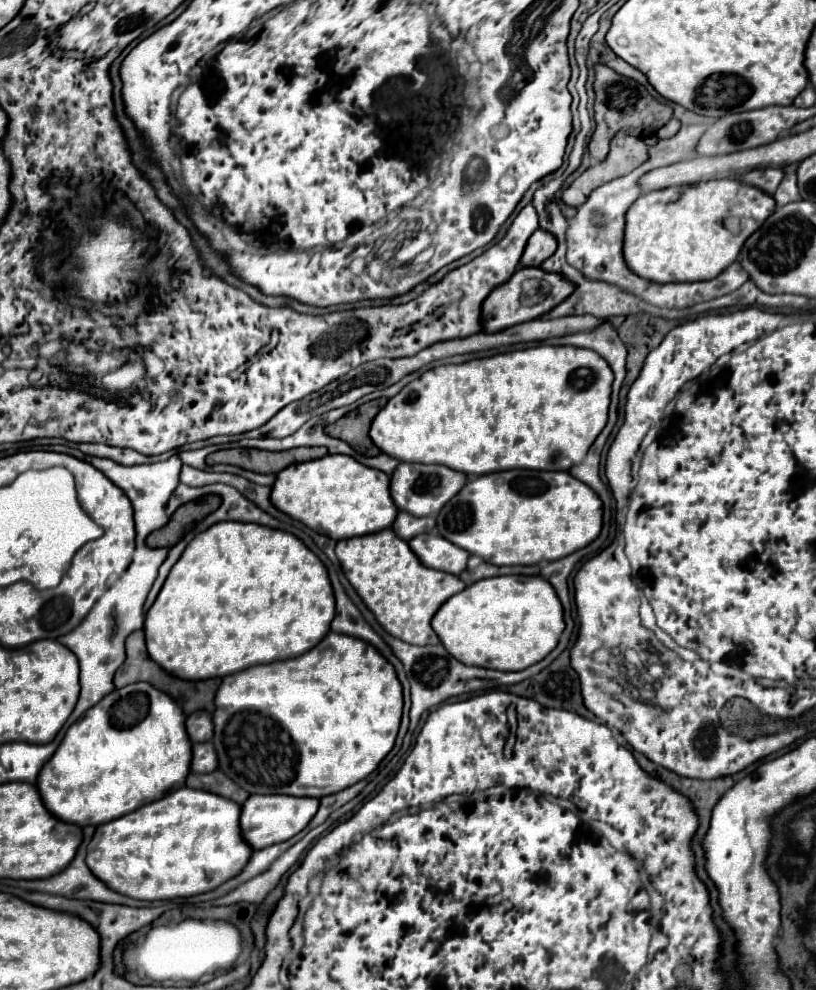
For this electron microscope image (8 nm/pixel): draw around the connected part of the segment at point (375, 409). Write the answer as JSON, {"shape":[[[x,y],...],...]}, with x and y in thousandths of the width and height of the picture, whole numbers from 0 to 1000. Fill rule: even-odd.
{"shape":[[[460,403],[460,405],[445,407],[442,411],[433,413],[415,425],[398,429],[398,437],[406,441],[420,443],[430,452],[435,452],[435,456],[440,456],[442,460],[464,460],[467,456],[455,445],[452,433],[455,433],[455,425],[472,411],[472,407],[474,407],[474,403]]]}

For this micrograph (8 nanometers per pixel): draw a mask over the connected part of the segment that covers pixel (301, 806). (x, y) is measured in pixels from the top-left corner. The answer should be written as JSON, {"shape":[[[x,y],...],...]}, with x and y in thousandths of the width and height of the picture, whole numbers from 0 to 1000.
{"shape":[[[308,803],[298,811],[295,821],[295,841],[298,847],[310,858],[322,858],[335,852],[344,852],[364,843],[369,837],[376,835],[376,831],[384,827],[384,823],[391,817],[391,807],[386,805],[357,805],[357,803]]]}

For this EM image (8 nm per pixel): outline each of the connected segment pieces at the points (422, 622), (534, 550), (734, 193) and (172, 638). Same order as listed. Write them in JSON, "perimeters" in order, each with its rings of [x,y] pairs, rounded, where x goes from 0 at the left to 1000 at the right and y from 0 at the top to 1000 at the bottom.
{"perimeters":[[[[479,534],[418,544],[411,559],[423,583],[430,587],[447,611],[460,619],[469,635],[504,652],[540,649],[538,641],[528,633],[528,625],[550,603],[572,593],[560,581],[521,573],[499,546],[489,544]]],[[[626,474],[589,480],[575,486],[536,520],[536,534],[545,544],[604,571],[690,565],[729,546],[737,532],[737,504],[697,476]]],[[[879,181],[837,189],[820,189],[810,193],[788,195],[768,213],[766,241],[763,241],[763,262],[778,278],[803,286],[832,286],[871,283],[886,274],[896,264],[903,262],[911,243],[928,233],[938,221],[950,213],[950,203],[945,197],[930,193],[908,183]]],[[[273,526],[273,528],[259,530],[254,536],[239,540],[234,544],[234,548],[227,553],[227,557],[222,559],[222,563],[217,565],[217,569],[210,573],[210,577],[207,577],[207,581],[205,581],[205,585],[202,585],[195,601],[192,601],[192,607],[180,617],[180,625],[178,625],[180,658],[183,658],[185,666],[190,670],[195,670],[205,680],[217,682],[222,686],[276,684],[276,682],[290,680],[295,676],[303,676],[308,672],[332,670],[332,668],[342,668],[342,666],[352,666],[352,664],[364,664],[364,662],[379,658],[381,654],[386,654],[386,649],[391,649],[403,639],[403,631],[406,631],[408,623],[411,623],[411,603],[408,603],[408,593],[403,587],[401,575],[391,567],[391,563],[381,555],[376,555],[376,551],[369,544],[364,544],[362,540],[344,536],[344,534],[317,532],[315,528]]]]}

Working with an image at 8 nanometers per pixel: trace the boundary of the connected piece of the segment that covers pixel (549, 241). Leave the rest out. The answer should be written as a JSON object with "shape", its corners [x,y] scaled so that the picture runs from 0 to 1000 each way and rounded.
{"shape":[[[658,231],[646,243],[646,249],[638,258],[636,270],[661,270],[670,260],[675,260],[680,256],[680,249],[683,249],[680,239],[670,233]]]}

